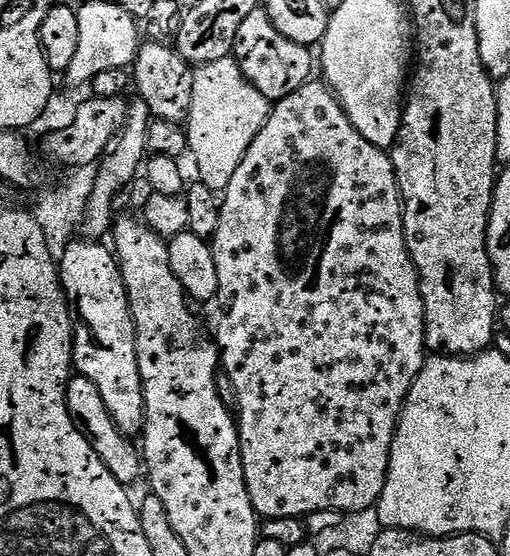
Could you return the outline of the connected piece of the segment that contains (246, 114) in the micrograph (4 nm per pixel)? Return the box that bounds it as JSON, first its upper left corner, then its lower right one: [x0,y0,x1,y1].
[184,56,271,192]

